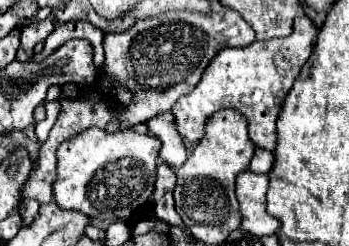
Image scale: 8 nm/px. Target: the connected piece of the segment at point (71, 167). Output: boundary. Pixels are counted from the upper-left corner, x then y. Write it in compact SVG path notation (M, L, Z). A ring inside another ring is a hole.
M97 127L67 139L57 149L57 177L53 181L55 203L67 211L79 211L89 219L129 221L153 195L159 147L159 139L151 135L135 131L107 133Z

